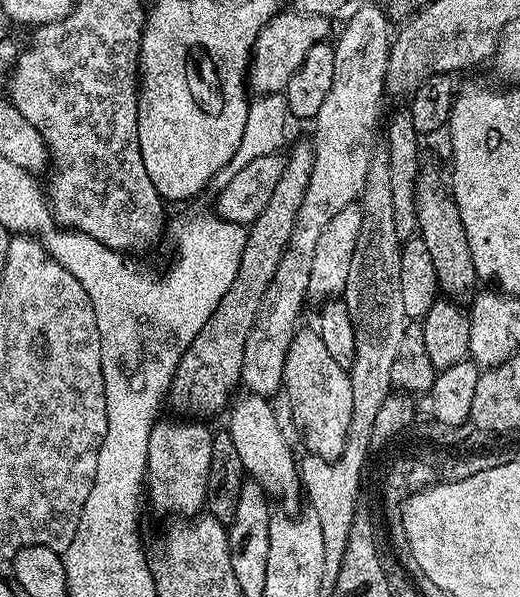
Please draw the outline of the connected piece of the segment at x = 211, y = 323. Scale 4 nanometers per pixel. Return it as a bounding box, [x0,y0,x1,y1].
[170,141,314,419]

